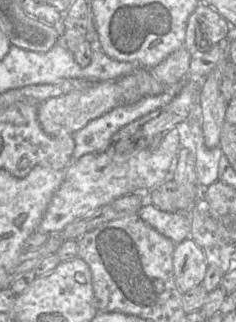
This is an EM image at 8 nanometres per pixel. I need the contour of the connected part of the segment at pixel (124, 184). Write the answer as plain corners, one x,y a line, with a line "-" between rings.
176,129
164,134
157,149
144,148
129,154
96,152
72,161
64,170
64,180
54,193
37,228
38,232
59,233
79,217
130,194
144,194
167,180
172,180
181,150

